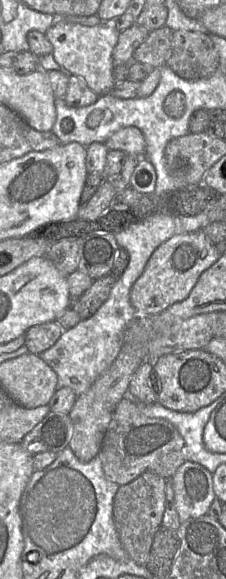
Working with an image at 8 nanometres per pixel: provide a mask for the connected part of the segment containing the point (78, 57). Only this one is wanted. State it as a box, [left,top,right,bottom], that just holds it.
[44,22,119,95]

